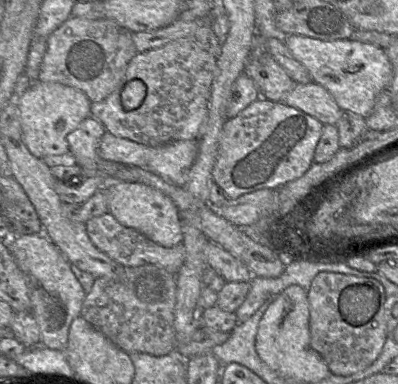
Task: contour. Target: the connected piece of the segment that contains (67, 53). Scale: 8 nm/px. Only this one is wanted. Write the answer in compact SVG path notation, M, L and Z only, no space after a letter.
M70 16L46 39L46 51L44 53L38 81L58 82L83 91L91 103L105 99L117 88L123 89L125 73L129 61L138 53L130 30L119 25L115 21L102 19L86 19Z

